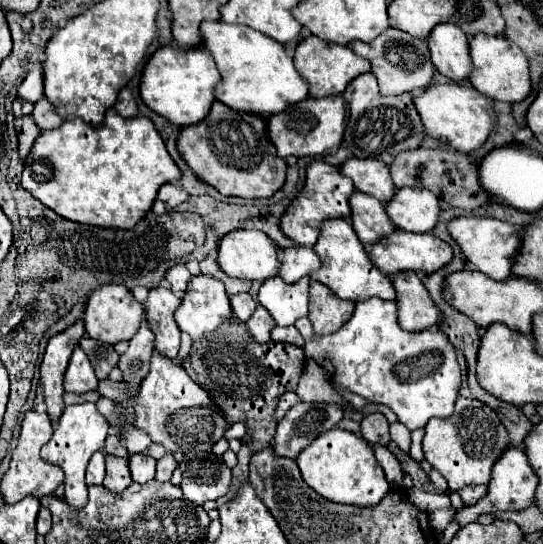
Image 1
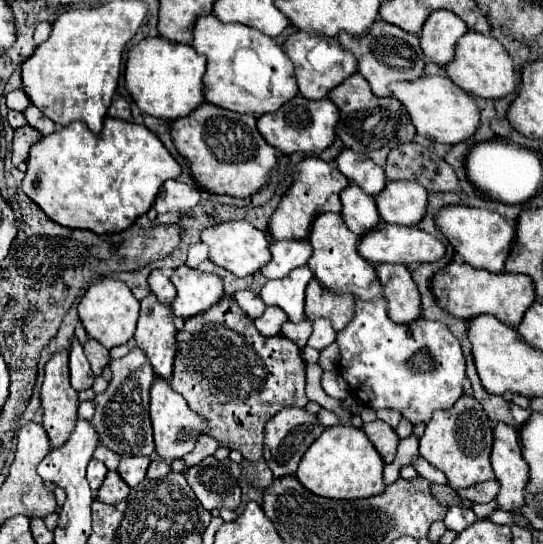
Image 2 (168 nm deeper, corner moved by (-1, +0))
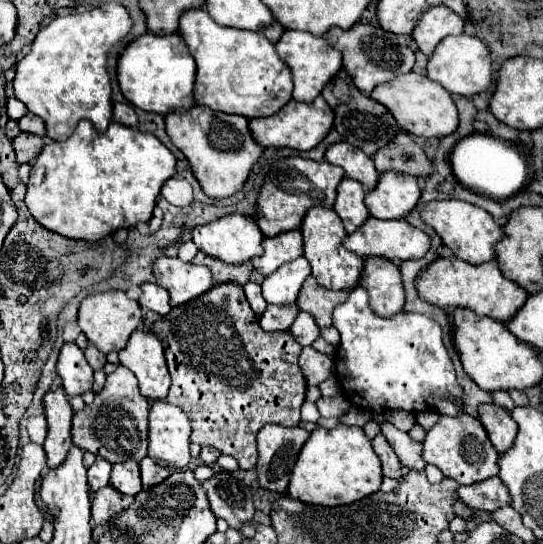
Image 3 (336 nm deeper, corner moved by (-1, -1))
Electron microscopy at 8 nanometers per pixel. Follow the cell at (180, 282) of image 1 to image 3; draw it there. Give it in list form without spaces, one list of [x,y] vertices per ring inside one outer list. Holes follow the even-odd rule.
[[[142,284],[142,296],[140,296],[140,306],[152,310],[152,312],[158,312],[162,316],[166,316],[170,312],[170,296],[168,292],[158,286],[158,284]]]

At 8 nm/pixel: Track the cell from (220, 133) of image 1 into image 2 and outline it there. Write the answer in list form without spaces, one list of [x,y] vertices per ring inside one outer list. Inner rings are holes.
[[[202,103],[190,115],[174,121],[170,135],[178,153],[188,159],[194,179],[210,193],[250,197],[262,189],[270,169],[276,167],[276,151],[258,133],[254,115],[240,115]]]

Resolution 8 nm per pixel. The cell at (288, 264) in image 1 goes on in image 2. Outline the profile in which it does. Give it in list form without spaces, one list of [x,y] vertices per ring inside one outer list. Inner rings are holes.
[[[300,239],[300,241],[272,241],[270,243],[270,253],[272,253],[272,259],[266,267],[262,267],[260,273],[268,279],[282,279],[292,269],[308,263],[308,259],[312,255],[312,247],[306,239]]]

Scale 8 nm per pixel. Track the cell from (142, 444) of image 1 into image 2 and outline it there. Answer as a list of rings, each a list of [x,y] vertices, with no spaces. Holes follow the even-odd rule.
[[[132,349],[122,359],[114,359],[110,363],[110,369],[112,369],[112,379],[108,383],[108,389],[94,397],[96,411],[90,423],[98,433],[98,441],[110,451],[118,453],[120,457],[126,455],[150,457],[154,453],[154,439],[152,439],[148,403],[150,403],[150,385],[154,381],[154,371],[140,349]]]

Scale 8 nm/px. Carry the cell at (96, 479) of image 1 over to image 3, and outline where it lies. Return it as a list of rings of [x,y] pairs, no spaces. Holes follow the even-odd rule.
[[[98,458],[90,468],[88,468],[88,484],[90,488],[96,492],[100,488],[104,488],[110,482],[110,470],[112,464],[104,458]]]

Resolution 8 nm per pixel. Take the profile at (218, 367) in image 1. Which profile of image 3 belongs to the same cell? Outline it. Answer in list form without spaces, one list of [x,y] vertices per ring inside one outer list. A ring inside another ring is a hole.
[[[216,284],[210,292],[206,292],[206,296],[194,298],[182,306],[172,308],[164,320],[154,324],[154,330],[158,332],[158,336],[162,336],[162,344],[166,348],[166,362],[168,362],[168,370],[172,376],[172,386],[170,386],[166,400],[174,406],[182,406],[182,410],[188,414],[188,418],[192,422],[192,436],[190,436],[192,442],[196,442],[200,446],[214,446],[216,450],[220,450],[220,454],[234,456],[238,460],[240,468],[250,470],[256,466],[256,434],[264,424],[274,422],[274,424],[284,424],[284,426],[296,426],[300,422],[300,406],[306,400],[306,380],[298,366],[298,356],[300,356],[302,346],[290,336],[290,332],[264,332],[246,300],[242,288],[238,288],[238,284]]]

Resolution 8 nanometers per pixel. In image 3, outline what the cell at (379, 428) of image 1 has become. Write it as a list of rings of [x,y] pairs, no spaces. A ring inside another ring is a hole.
[[[378,434],[378,436],[372,440],[372,446],[374,446],[374,450],[376,450],[376,454],[378,454],[380,462],[382,462],[384,476],[400,480],[400,468],[402,468],[402,464],[400,464],[400,460],[398,460],[396,452],[392,450],[392,446],[388,444],[386,436],[384,436],[384,434]]]

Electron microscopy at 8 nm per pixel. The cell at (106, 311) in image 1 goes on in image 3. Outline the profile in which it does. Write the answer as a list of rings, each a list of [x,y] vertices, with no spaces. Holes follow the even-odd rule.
[[[108,290],[108,292],[94,292],[86,296],[78,310],[78,324],[86,338],[104,354],[112,350],[122,350],[130,340],[130,334],[142,322],[142,308],[136,300],[130,300],[124,290]]]

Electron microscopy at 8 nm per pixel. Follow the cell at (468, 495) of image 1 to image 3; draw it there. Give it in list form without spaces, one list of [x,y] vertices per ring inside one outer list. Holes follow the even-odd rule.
[[[492,476],[478,484],[458,486],[456,494],[466,506],[476,508],[476,510],[486,510],[486,512],[492,512],[500,506],[510,504],[510,494],[506,492],[506,486],[502,484],[498,476]]]

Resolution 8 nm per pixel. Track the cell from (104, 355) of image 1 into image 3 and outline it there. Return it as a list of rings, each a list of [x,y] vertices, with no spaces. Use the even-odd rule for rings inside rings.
[[[88,344],[88,348],[84,350],[84,356],[86,356],[88,364],[92,366],[92,370],[100,370],[106,364],[106,356],[92,344]]]

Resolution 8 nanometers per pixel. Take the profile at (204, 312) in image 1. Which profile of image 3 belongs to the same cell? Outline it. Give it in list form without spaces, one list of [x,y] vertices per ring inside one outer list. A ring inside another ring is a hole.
[[[158,258],[154,262],[156,284],[170,292],[170,306],[186,304],[214,286],[212,272],[206,266],[182,262],[180,258]]]

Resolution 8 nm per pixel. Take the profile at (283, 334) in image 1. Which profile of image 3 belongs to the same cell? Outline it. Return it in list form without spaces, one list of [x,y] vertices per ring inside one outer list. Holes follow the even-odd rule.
[[[298,312],[294,324],[290,326],[290,334],[294,336],[294,340],[298,344],[310,346],[320,336],[320,328],[318,328],[316,320],[308,312]]]

